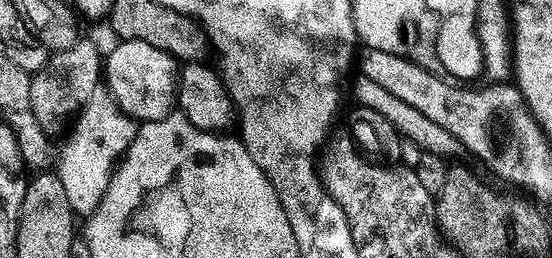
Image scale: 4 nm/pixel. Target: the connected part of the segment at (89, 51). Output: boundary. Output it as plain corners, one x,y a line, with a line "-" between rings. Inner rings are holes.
78,38
71,47
54,51
48,57
45,67
40,72
32,73
32,77
31,102
28,109
33,112
39,126
45,133
61,132
65,128
65,123
73,115
76,117
84,109
85,105
98,95
97,83
100,85
103,80
103,52
100,52
91,41

